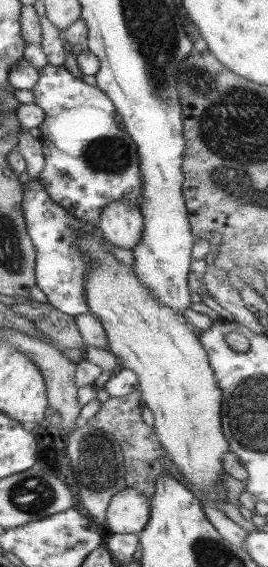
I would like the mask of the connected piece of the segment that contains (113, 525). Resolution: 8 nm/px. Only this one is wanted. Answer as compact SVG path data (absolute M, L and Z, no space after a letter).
M123 487L108 502L104 514L106 530L109 534L139 534L150 513L150 503L137 489Z

